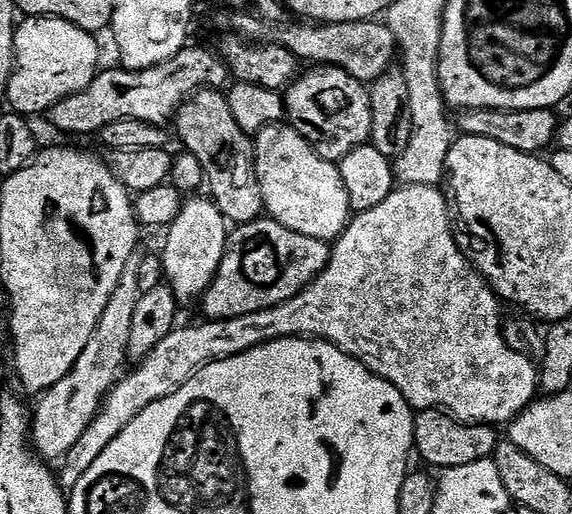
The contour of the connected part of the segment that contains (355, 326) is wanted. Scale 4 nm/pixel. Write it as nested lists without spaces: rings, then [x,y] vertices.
[[[403,185],[396,188],[395,192],[389,195],[389,199],[385,199],[385,203],[373,207],[373,211],[355,213],[352,216],[351,220],[347,222],[346,231],[340,235],[338,241],[334,242],[331,258],[325,267],[325,271],[321,271],[318,279],[309,287],[305,287],[305,291],[301,291],[293,299],[289,299],[272,309],[241,315],[237,319],[207,321],[202,323],[203,325],[191,325],[188,329],[176,327],[171,330],[169,335],[165,335],[165,339],[161,339],[161,343],[157,343],[155,350],[147,357],[142,358],[136,364],[139,366],[131,374],[128,372],[126,376],[116,381],[111,392],[103,398],[103,405],[99,409],[99,414],[95,416],[93,423],[85,431],[85,435],[81,435],[81,439],[77,439],[77,443],[73,443],[73,447],[67,452],[67,456],[62,462],[64,465],[61,471],[58,470],[57,473],[59,484],[65,491],[77,487],[81,475],[85,475],[85,471],[89,471],[89,467],[93,467],[97,455],[101,455],[101,451],[105,451],[105,447],[109,447],[109,443],[113,443],[113,439],[117,439],[117,435],[121,435],[121,431],[125,431],[125,427],[129,427],[129,423],[133,419],[137,419],[137,415],[141,415],[141,411],[145,411],[145,407],[157,403],[163,397],[168,397],[175,390],[180,389],[193,374],[200,373],[205,366],[212,365],[214,361],[224,361],[233,355],[241,355],[253,347],[276,341],[282,337],[310,337],[333,343],[341,351],[353,355],[353,359],[365,363],[365,367],[369,367],[369,371],[373,371],[381,379],[392,381],[397,387],[397,391],[401,391],[403,398],[411,405],[412,410],[438,409],[444,413],[450,413],[458,421],[465,421],[473,425],[500,427],[499,425],[504,424],[503,426],[506,426],[514,421],[532,401],[536,400],[539,375],[536,362],[525,355],[517,355],[517,351],[513,351],[509,347],[509,343],[505,343],[502,328],[498,324],[496,326],[491,325],[490,319],[487,318],[487,301],[494,302],[495,300],[496,296],[490,285],[484,281],[483,276],[474,269],[470,261],[463,256],[463,252],[459,250],[459,244],[455,241],[453,232],[453,217],[449,212],[449,201],[444,190],[433,185]]]

